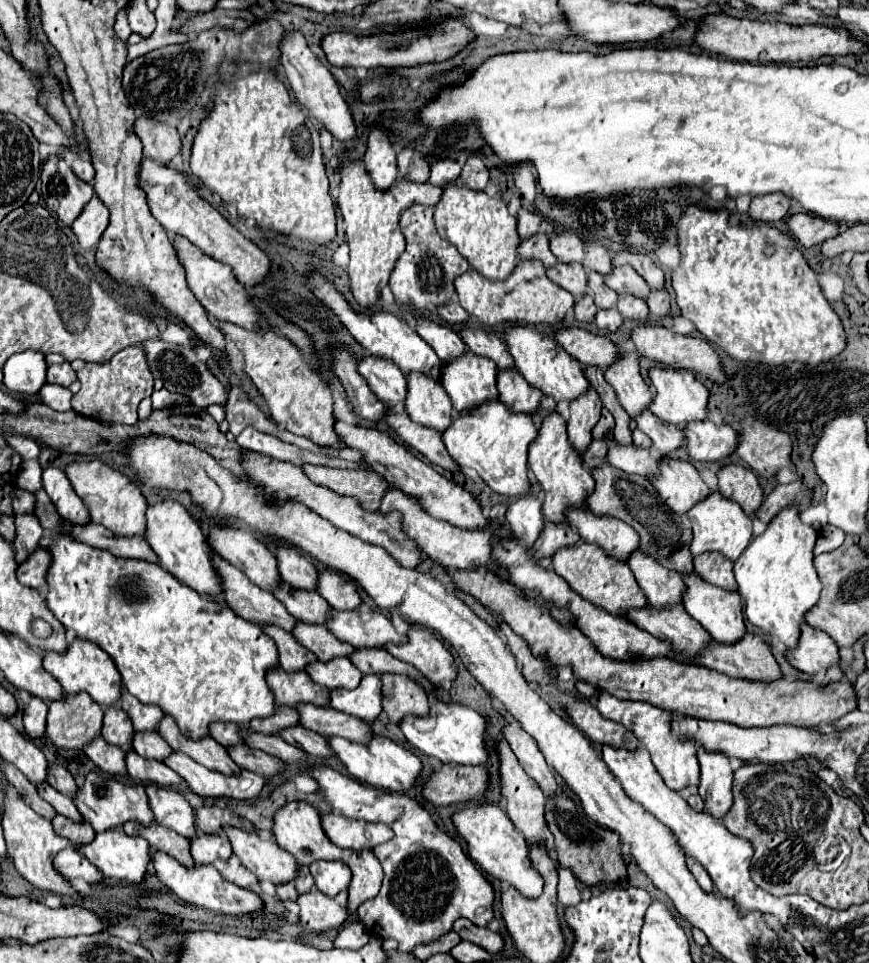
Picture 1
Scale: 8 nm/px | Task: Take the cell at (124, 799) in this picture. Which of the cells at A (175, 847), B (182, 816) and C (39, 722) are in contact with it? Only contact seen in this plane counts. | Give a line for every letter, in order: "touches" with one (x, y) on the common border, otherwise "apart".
A: touches (137, 822)
B: touches (149, 804)
C: apart

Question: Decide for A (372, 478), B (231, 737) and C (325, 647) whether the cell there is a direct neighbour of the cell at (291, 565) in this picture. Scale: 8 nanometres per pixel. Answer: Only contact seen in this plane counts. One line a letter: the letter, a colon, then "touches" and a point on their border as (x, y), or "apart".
A: apart
B: apart
C: apart

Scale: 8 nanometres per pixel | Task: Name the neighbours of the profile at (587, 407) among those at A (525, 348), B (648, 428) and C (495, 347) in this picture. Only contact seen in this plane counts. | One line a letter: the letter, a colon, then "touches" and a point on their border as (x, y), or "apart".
A: touches (580, 395)
B: apart
C: apart

